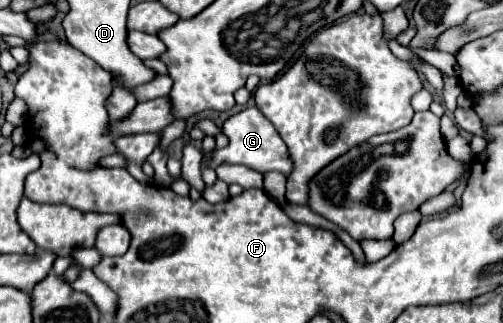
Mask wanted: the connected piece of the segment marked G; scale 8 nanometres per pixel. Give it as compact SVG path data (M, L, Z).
M248 107L248 109L228 117L224 121L222 133L228 137L228 145L224 149L216 149L210 159L204 159L202 167L216 169L218 165L224 165L224 163L232 163L232 165L238 163L238 165L246 165L258 173L266 173L266 171L280 171L284 175L290 173L292 161L288 157L286 143L276 133L274 125L268 123L268 119L256 107Z

